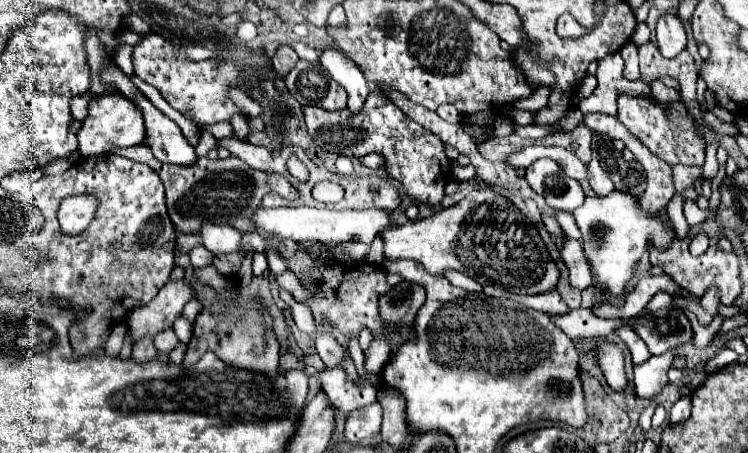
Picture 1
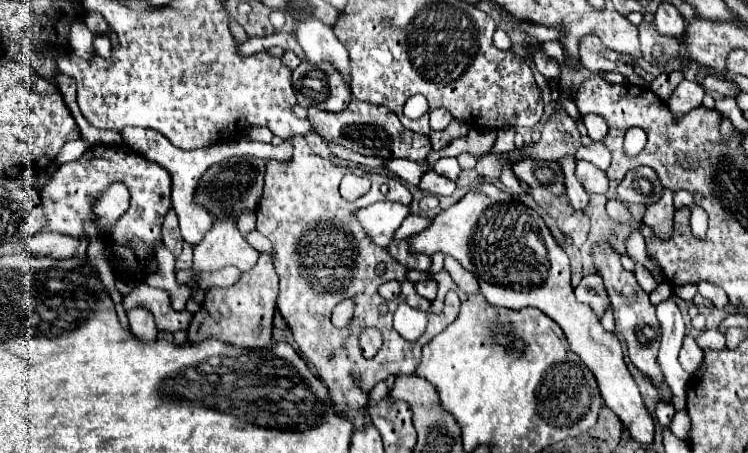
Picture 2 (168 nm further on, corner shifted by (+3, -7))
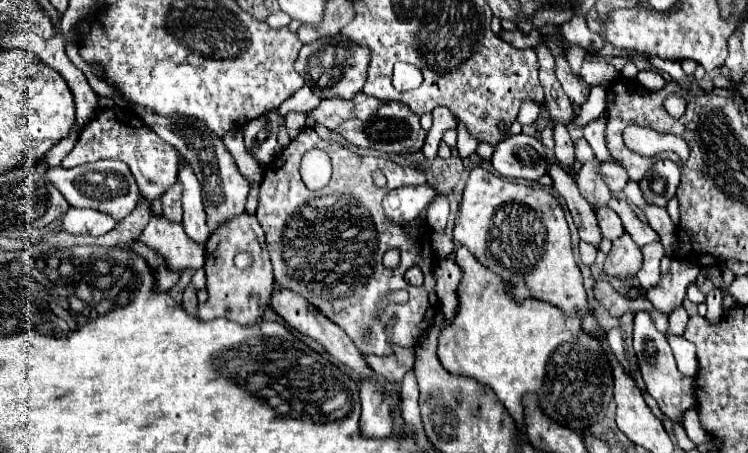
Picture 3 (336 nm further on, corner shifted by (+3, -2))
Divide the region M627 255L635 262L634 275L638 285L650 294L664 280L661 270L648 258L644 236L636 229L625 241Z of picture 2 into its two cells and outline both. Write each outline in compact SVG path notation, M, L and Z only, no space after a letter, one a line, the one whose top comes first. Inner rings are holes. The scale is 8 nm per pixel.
M636 229L634 233L630 234L625 242L627 255L635 262L635 264L639 264L646 267L646 269L649 269L657 280L657 284L660 284L661 281L664 280L664 276L661 275L661 270L659 270L659 268L651 262L650 258L648 258L645 249L644 236L640 234L639 230Z
M635 264L634 275L636 276L636 280L638 285L646 291L646 293L650 294L657 287L657 280L653 276L652 272L646 267L643 267L639 264Z

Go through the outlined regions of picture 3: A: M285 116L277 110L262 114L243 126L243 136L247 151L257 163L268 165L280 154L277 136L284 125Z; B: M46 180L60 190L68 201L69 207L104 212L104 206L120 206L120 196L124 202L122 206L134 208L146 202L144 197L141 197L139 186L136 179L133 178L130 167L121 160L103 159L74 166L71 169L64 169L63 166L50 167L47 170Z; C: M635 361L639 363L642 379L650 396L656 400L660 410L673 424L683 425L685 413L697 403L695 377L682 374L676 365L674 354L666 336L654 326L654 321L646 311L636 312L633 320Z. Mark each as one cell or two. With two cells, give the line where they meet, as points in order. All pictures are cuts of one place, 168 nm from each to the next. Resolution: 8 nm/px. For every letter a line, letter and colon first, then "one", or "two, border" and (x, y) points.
A: one
B: one
C: one

